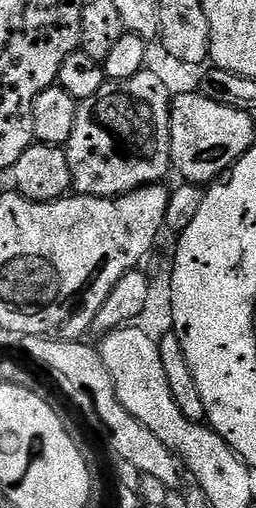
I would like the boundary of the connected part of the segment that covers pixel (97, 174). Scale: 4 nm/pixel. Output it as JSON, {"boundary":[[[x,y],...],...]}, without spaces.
{"boundary":[[[151,69],[139,71],[134,77],[117,83],[105,82],[104,88],[89,99],[83,100],[76,108],[74,133],[66,145],[70,161],[72,191],[77,195],[93,195],[113,199],[115,195],[125,195],[137,191],[139,187],[151,187],[164,181],[168,171],[173,170],[170,149],[170,113],[173,96],[168,95],[168,87],[160,75]]]}

